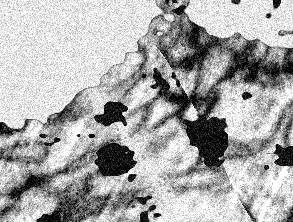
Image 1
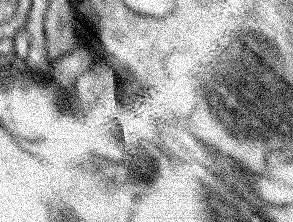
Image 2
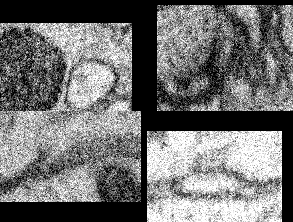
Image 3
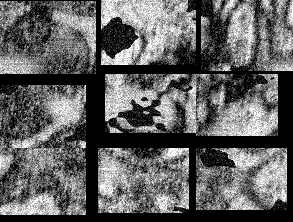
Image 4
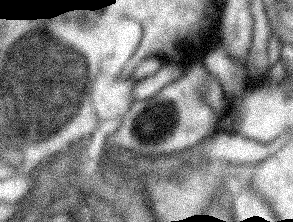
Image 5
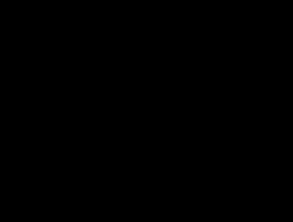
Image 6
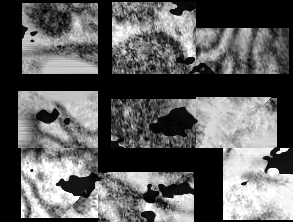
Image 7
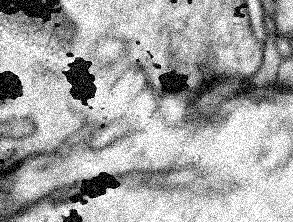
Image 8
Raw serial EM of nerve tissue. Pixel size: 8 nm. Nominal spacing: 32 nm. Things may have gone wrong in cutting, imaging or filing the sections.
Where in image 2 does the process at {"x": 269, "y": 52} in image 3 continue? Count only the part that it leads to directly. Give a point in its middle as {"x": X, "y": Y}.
{"x": 20, "y": 40}

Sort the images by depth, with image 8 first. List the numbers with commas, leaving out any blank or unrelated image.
8, 1, 3, 7, 2, 5, 4

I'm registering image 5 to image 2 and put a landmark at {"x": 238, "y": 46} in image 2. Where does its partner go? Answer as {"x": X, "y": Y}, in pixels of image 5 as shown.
{"x": 48, "y": 44}

